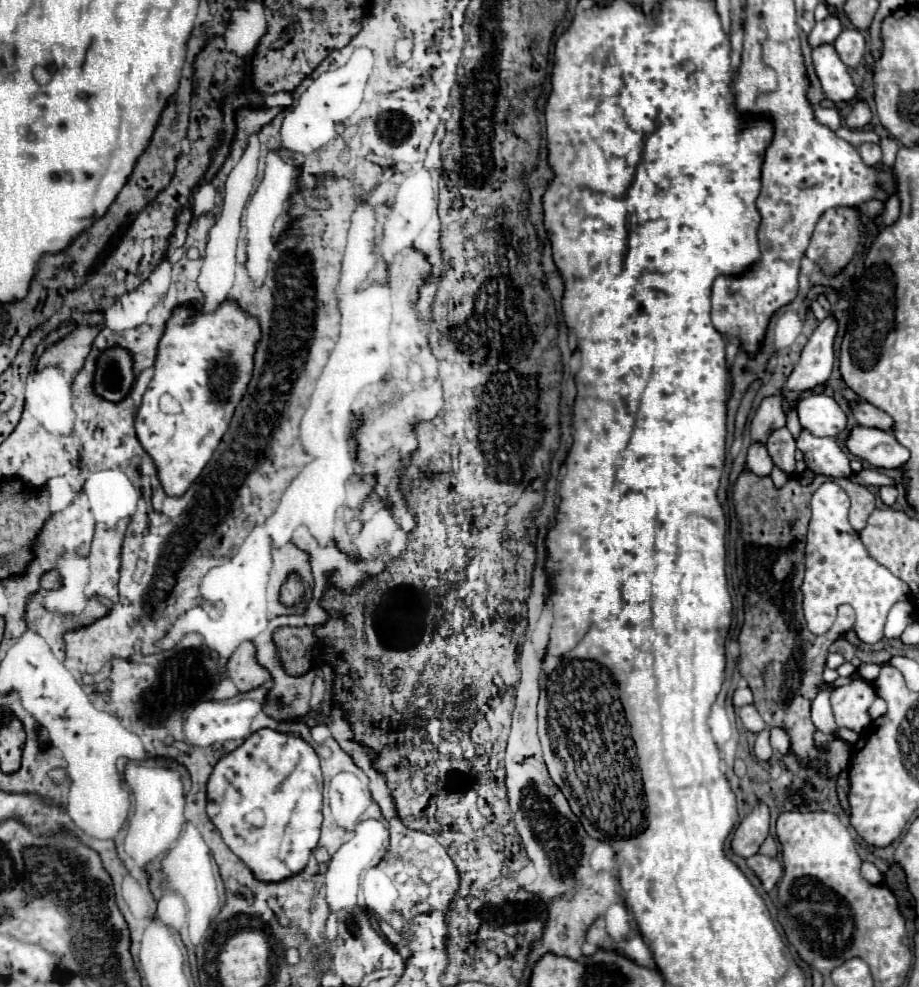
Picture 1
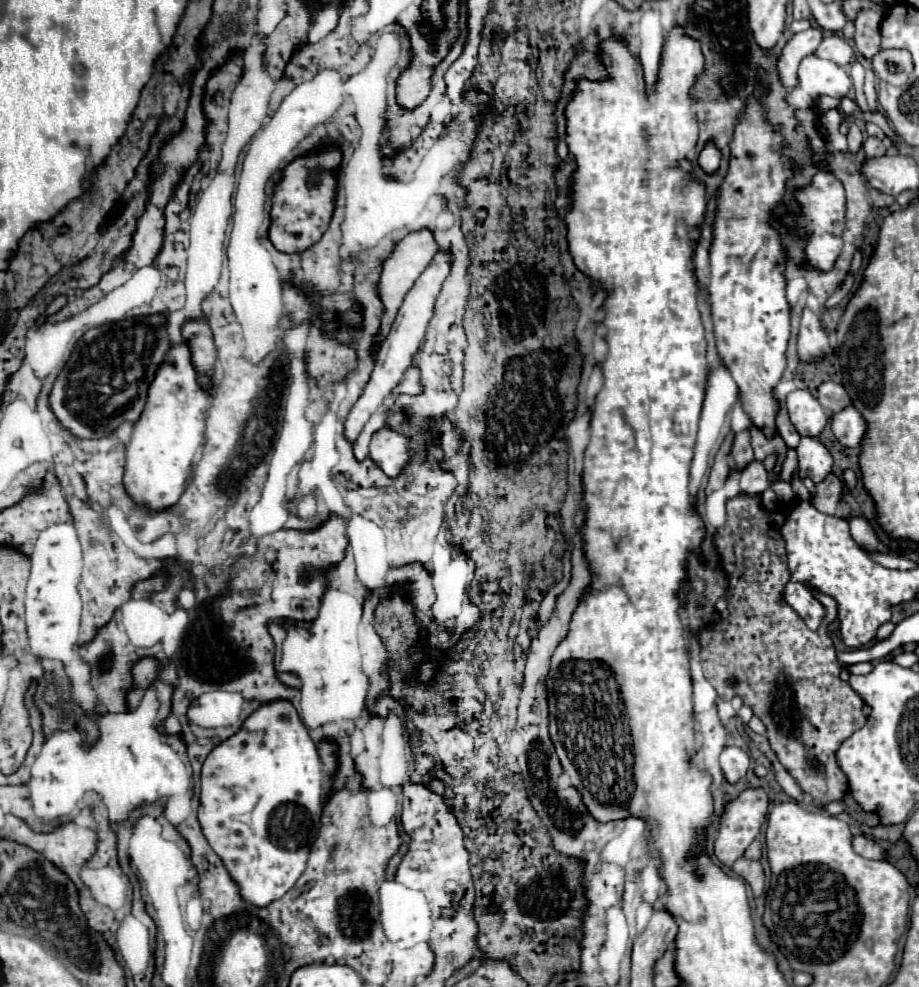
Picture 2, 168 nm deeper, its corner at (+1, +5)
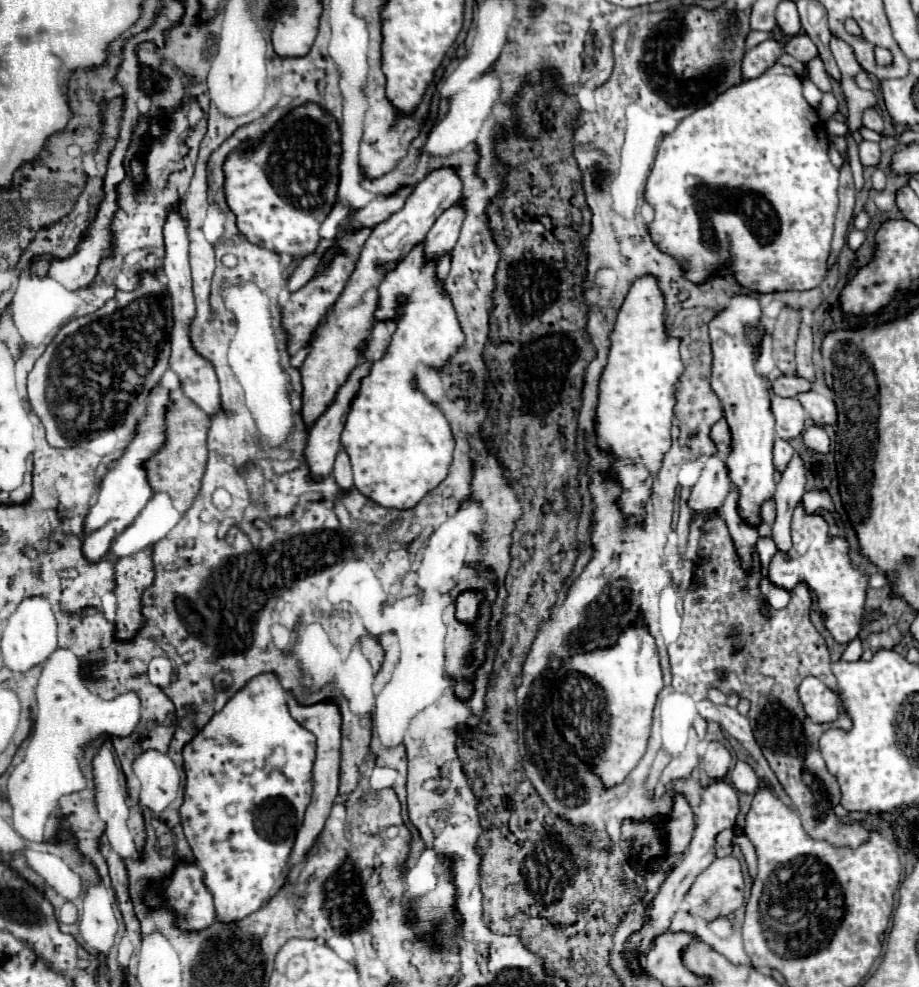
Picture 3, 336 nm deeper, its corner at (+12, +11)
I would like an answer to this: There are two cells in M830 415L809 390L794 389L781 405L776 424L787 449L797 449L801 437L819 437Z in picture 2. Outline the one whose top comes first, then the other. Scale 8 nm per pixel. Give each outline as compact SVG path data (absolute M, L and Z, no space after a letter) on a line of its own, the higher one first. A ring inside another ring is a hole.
M794 389L783 401L789 421L801 437L819 437L830 415L809 390Z
M784 404L781 405L780 413L776 419L777 430L782 440L785 442L787 449L797 449L801 435L795 430L793 423L789 421L789 415L786 414Z

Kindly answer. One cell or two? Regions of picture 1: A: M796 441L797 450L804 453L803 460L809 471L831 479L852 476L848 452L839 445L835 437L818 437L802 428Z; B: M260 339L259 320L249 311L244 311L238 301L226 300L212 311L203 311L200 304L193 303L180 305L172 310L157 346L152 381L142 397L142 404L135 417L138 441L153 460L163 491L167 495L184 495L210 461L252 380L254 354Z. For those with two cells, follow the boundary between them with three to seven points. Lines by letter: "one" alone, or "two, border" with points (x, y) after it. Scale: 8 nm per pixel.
A: one
B: one

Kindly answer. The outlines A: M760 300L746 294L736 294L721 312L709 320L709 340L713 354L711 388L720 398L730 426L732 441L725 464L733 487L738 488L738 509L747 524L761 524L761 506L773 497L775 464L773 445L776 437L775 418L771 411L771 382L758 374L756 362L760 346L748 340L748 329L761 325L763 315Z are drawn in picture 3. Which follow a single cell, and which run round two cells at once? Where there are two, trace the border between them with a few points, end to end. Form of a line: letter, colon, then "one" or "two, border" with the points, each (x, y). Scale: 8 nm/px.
A: one

